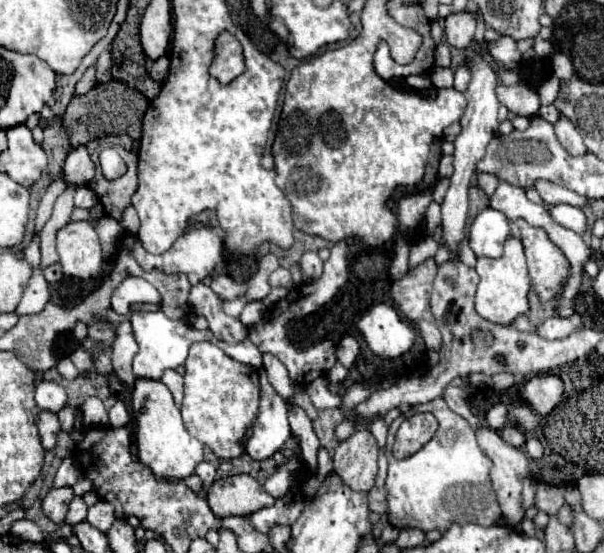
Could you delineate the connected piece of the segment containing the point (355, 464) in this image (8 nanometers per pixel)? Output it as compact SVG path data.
M368 429L356 431L336 447L334 471L354 491L370 491L378 471L378 445Z

